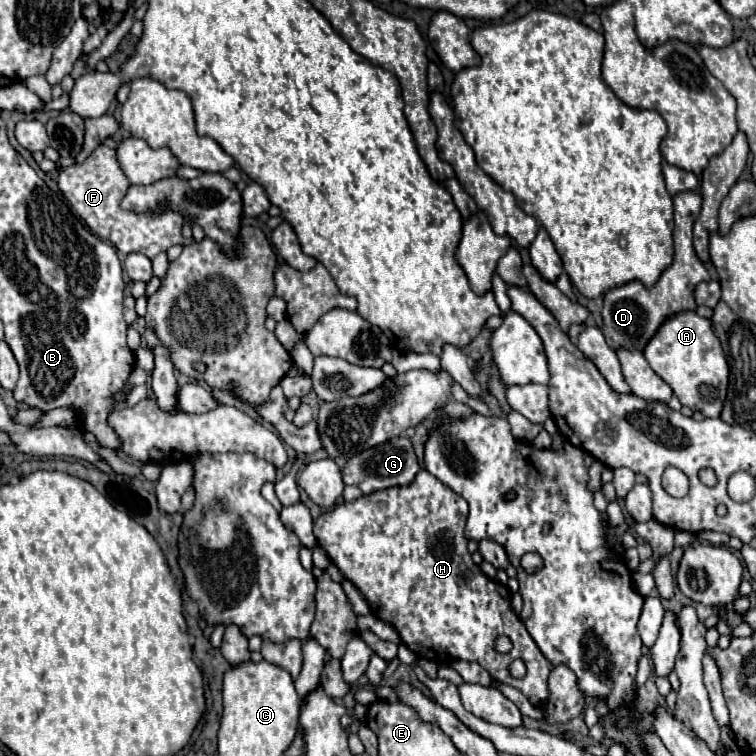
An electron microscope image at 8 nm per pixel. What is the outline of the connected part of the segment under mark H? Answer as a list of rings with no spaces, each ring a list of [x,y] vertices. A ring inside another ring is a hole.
[[[421,468],[409,486],[393,486],[325,510],[315,520],[313,532],[319,546],[327,552],[329,560],[341,570],[347,580],[351,580],[359,588],[371,608],[371,614],[391,624],[401,636],[401,642],[411,652],[415,652],[419,658],[433,660],[435,664],[447,664],[453,660],[477,662],[495,680],[519,688],[533,706],[543,708],[549,698],[547,674],[553,670],[553,664],[541,654],[523,622],[511,610],[511,592],[497,580],[487,578],[471,560],[467,538],[463,534],[465,520],[467,502],[453,490],[447,490],[443,482],[431,478],[425,468]],[[501,634],[509,636],[513,642],[513,650],[509,654],[499,654],[493,648],[495,638]],[[517,658],[523,660],[527,668],[527,674],[523,678],[513,678],[509,672],[509,664]]]

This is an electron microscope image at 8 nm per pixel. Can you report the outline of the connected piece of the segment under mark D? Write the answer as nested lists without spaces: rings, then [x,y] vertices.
[[[679,192],[673,196],[673,206],[675,206],[673,264],[663,270],[663,274],[659,276],[653,288],[645,288],[643,282],[633,280],[633,282],[627,282],[625,286],[611,288],[603,296],[603,334],[607,338],[607,344],[613,350],[617,346],[623,346],[623,348],[641,352],[667,316],[697,308],[695,298],[693,298],[693,288],[699,282],[709,282],[709,272],[693,250],[693,222],[697,220],[699,210],[701,210],[701,194],[699,192]]]

